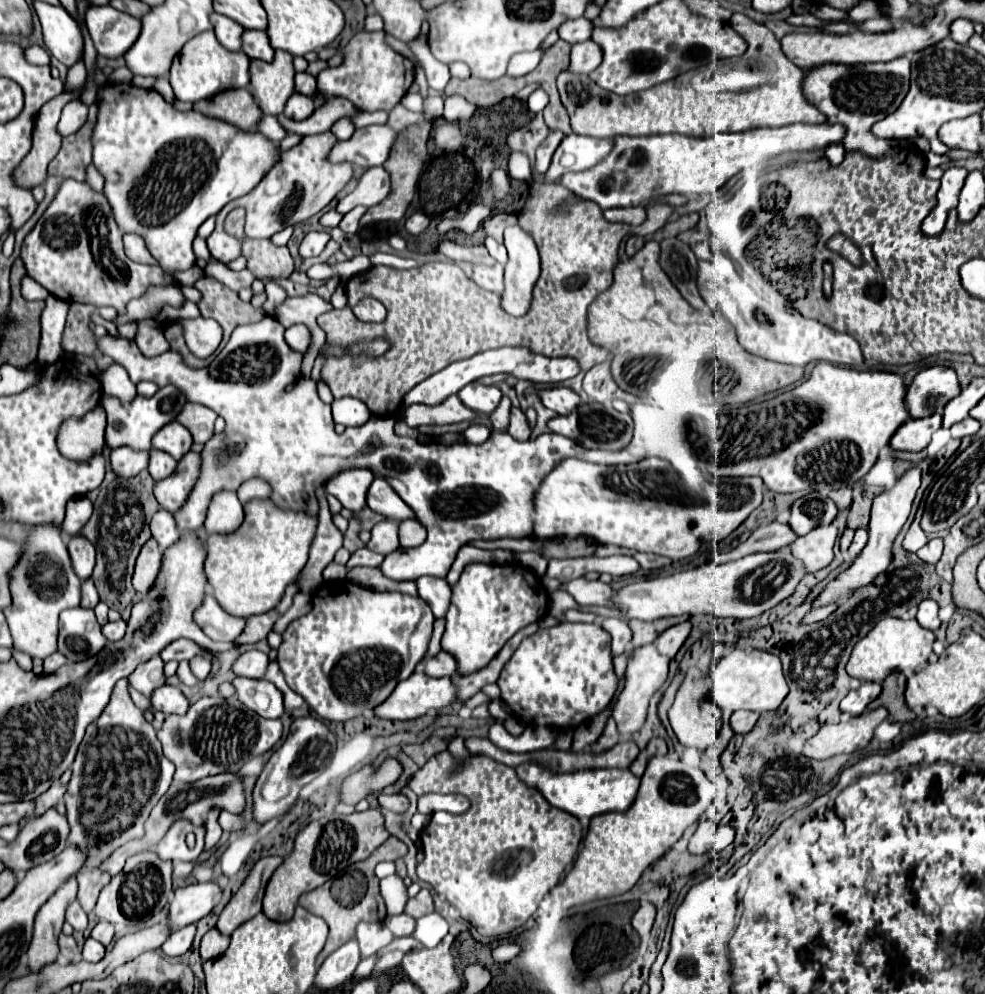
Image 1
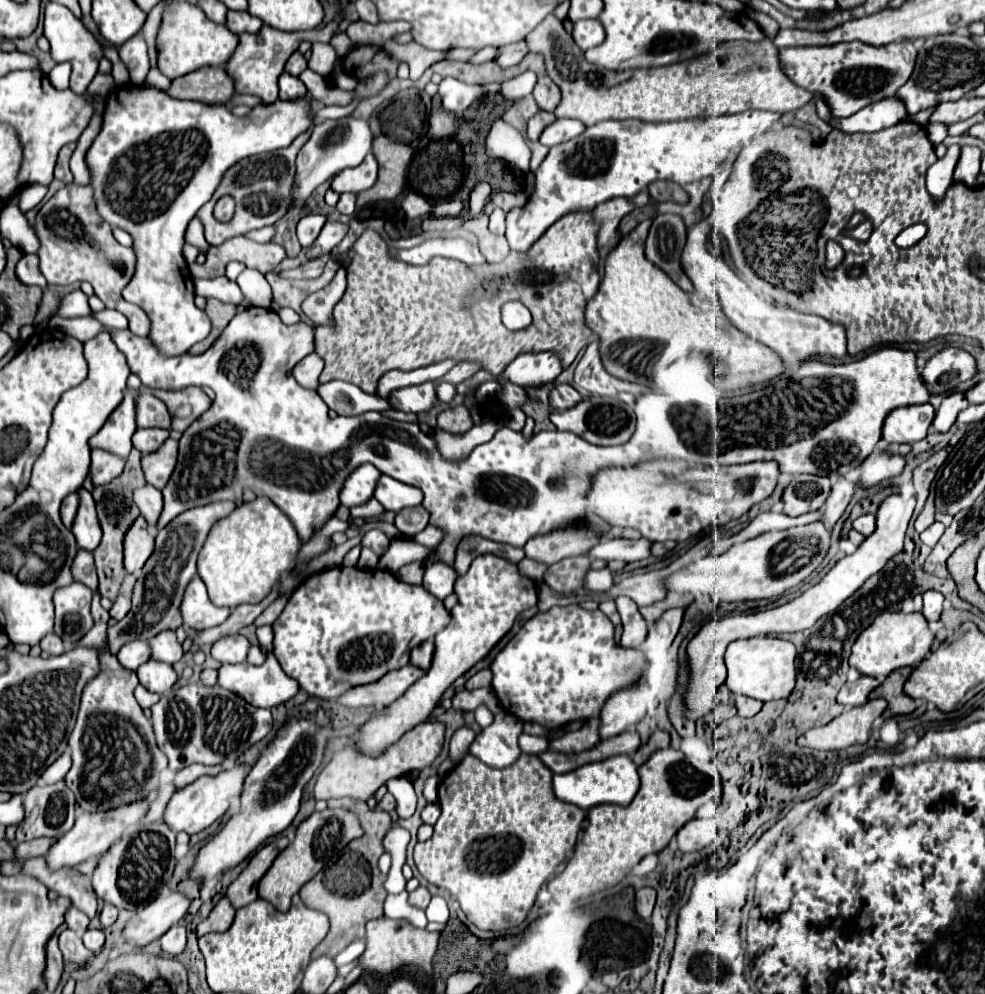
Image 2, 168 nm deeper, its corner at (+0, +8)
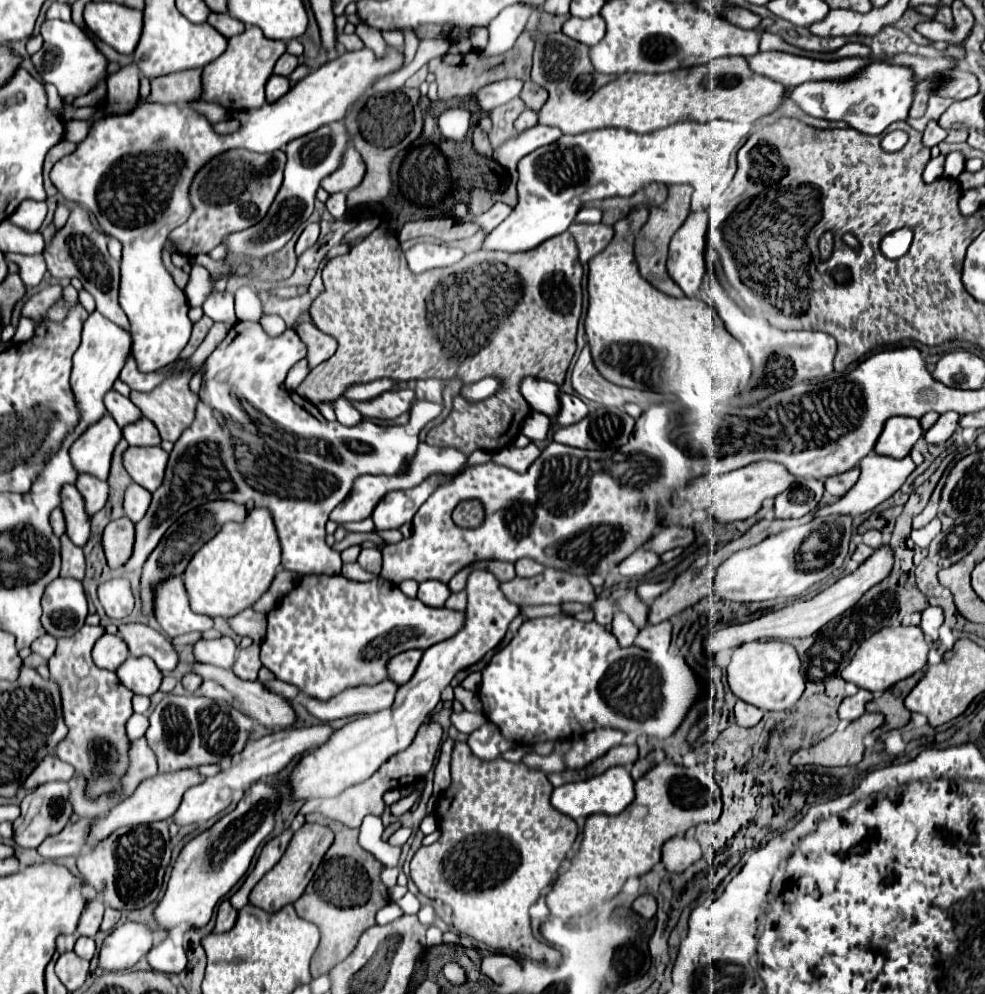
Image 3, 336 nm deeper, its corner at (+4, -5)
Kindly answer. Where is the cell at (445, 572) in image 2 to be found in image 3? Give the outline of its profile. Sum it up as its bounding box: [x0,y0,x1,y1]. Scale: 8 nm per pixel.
[417,581,451,607]

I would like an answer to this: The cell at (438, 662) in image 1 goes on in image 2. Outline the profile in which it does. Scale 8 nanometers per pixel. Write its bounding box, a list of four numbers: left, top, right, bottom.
[411,640,435,670]

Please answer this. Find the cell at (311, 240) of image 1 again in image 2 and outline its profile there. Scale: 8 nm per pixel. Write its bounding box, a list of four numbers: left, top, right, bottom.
[297,214,327,248]

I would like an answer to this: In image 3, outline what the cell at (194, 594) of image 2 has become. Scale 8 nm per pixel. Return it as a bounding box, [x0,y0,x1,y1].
[155,577,213,639]

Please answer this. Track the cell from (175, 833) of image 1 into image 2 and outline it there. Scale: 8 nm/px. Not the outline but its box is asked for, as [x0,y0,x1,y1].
[163,766,247,836]

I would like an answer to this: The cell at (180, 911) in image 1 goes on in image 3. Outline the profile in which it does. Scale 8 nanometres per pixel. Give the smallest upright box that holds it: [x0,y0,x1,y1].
[99,923,153,971]

